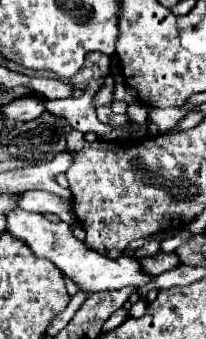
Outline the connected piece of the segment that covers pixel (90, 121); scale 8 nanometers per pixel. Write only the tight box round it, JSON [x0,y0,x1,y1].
[46,80,136,142]

